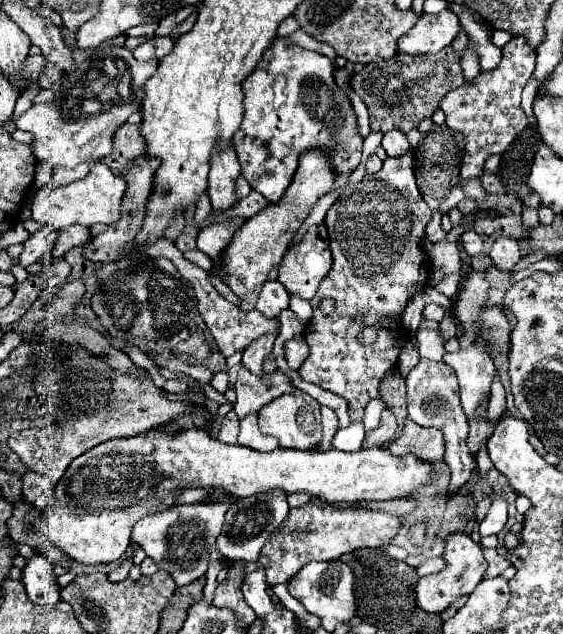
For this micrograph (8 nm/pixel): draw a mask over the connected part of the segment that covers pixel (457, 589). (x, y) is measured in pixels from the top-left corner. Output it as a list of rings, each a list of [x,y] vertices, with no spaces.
[[[449,533],[447,537],[449,539],[445,541],[445,551],[443,551],[443,559],[447,563],[445,569],[441,569],[439,573],[421,577],[415,587],[419,607],[429,613],[441,613],[455,599],[459,599],[463,595],[471,595],[487,571],[487,561],[483,557],[481,545],[477,541],[473,541],[469,533]]]

